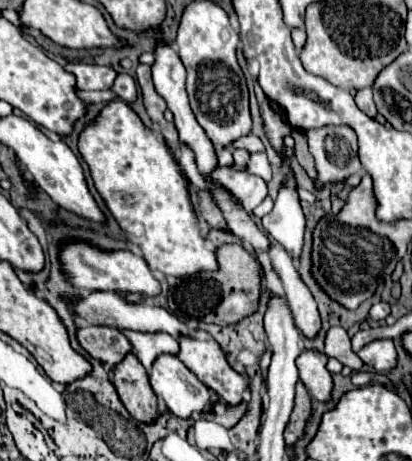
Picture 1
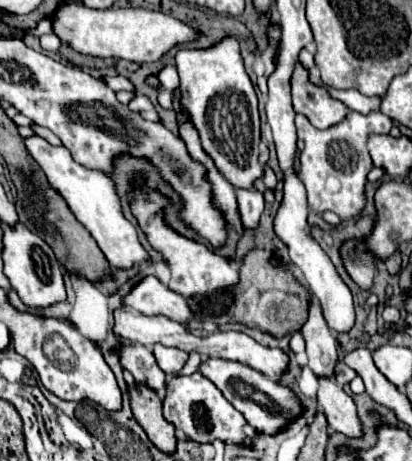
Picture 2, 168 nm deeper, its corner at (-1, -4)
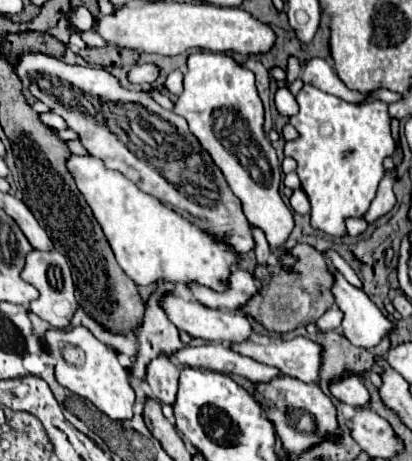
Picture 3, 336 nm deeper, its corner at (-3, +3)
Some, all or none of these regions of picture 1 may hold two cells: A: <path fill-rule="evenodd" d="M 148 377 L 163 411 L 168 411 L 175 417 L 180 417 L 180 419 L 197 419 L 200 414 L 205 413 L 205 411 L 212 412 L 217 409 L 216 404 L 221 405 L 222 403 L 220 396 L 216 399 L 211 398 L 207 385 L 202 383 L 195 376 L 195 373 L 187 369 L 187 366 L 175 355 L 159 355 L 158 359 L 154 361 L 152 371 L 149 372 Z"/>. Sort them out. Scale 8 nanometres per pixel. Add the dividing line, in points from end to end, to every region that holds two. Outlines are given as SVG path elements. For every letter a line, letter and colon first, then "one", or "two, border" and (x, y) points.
A: one

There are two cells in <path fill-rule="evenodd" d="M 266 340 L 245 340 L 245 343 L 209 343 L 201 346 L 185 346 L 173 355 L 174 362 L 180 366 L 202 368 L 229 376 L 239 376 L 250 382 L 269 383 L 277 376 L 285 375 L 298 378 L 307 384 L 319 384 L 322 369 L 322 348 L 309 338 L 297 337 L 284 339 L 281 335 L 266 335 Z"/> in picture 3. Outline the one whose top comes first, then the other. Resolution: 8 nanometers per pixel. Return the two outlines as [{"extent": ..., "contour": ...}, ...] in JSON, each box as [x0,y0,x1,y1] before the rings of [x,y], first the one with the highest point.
[{"extent":[231,335,322,384],"contour":[[[266,335],[266,340],[256,342],[258,339],[245,340],[245,343],[231,344],[234,351],[241,353],[248,358],[266,364],[266,366],[273,366],[282,371],[282,375],[292,376],[298,378],[307,384],[319,384],[320,373],[322,369],[322,348],[317,342],[313,342],[309,338],[297,337],[293,339],[284,339],[281,335]]]},{"extent":[173,343,282,383],"contour":[[[209,343],[201,346],[185,346],[173,355],[180,366],[202,368],[229,376],[239,376],[250,382],[269,383],[282,375],[282,371],[248,358],[231,348],[231,343]]]}]

